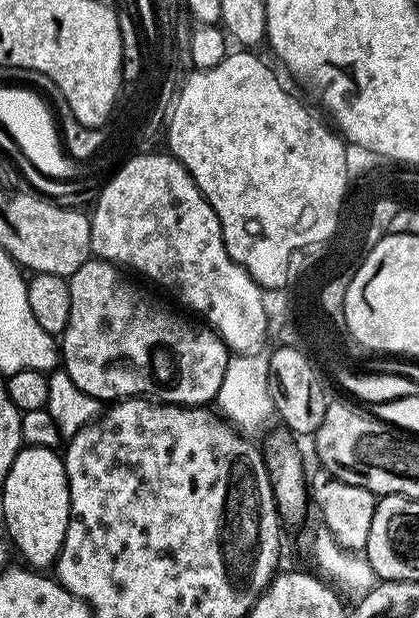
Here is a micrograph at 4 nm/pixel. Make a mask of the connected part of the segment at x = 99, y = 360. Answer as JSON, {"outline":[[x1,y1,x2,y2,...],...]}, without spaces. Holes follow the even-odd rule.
{"outline":[[95,256,89,257,82,268,75,270,68,278,70,320,58,342,62,369,68,373,70,380,74,380,74,384,78,384,78,388,82,388,82,392,101,400,152,396,160,386,158,398,161,402,207,407,215,399,218,388,222,388,222,376,226,376,226,364,230,357,228,347,207,325,187,322,171,314,131,280,121,267,102,262],[156,354,160,354,160,378,152,371]]}

